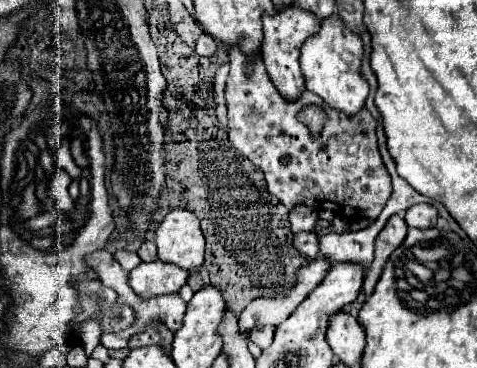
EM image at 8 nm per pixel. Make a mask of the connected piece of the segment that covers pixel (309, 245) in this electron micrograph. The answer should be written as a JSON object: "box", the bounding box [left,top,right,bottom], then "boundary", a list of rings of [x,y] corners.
{"box":[293,230,319,258],"boundary":[[[313,230],[311,232],[299,232],[299,234],[295,234],[293,244],[295,244],[295,248],[299,252],[309,254],[311,258],[315,258],[317,252],[319,252],[319,236]]]}

